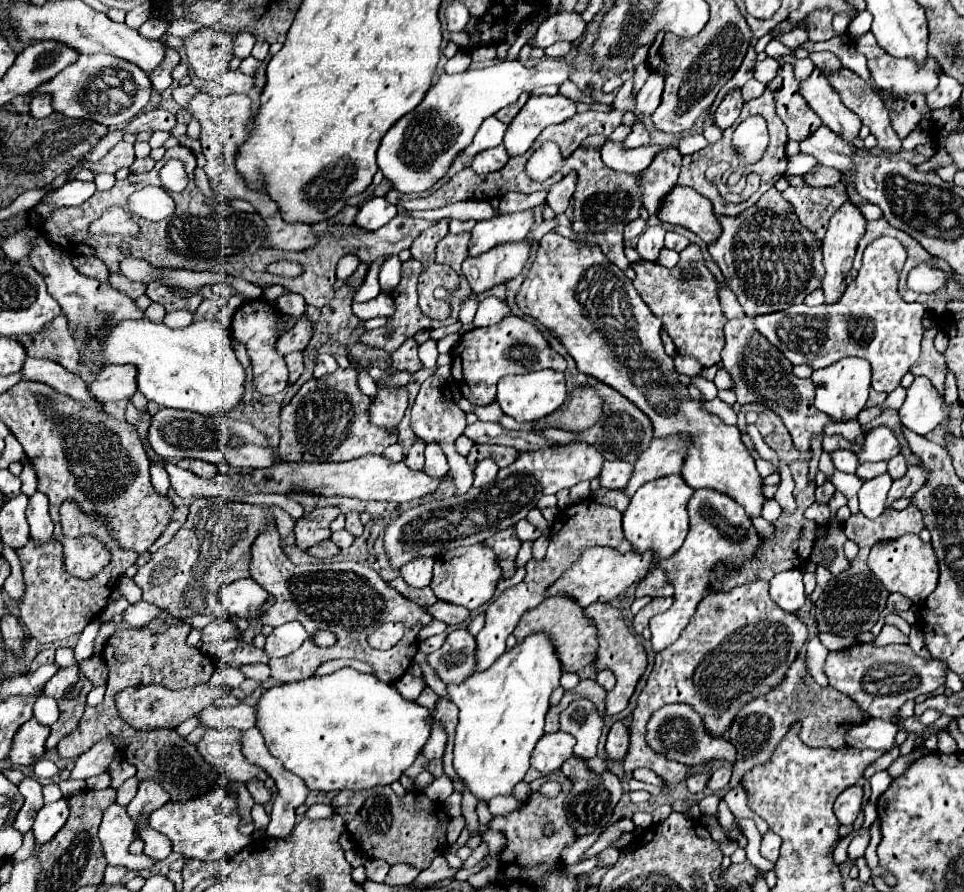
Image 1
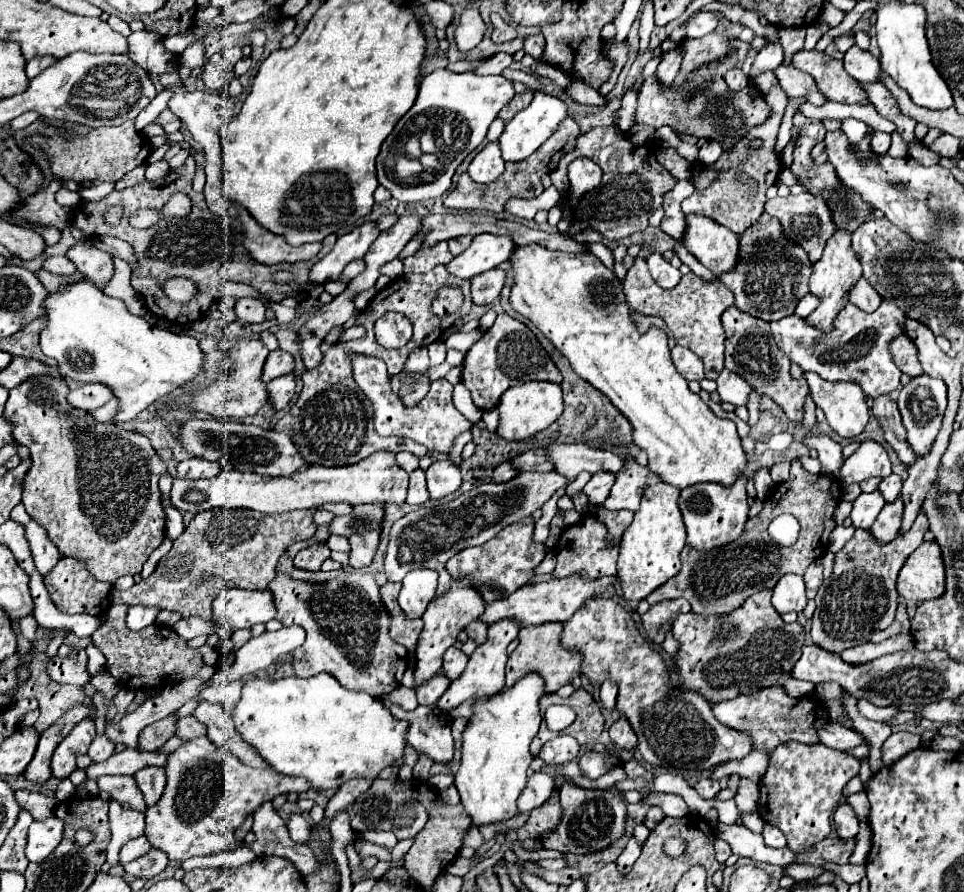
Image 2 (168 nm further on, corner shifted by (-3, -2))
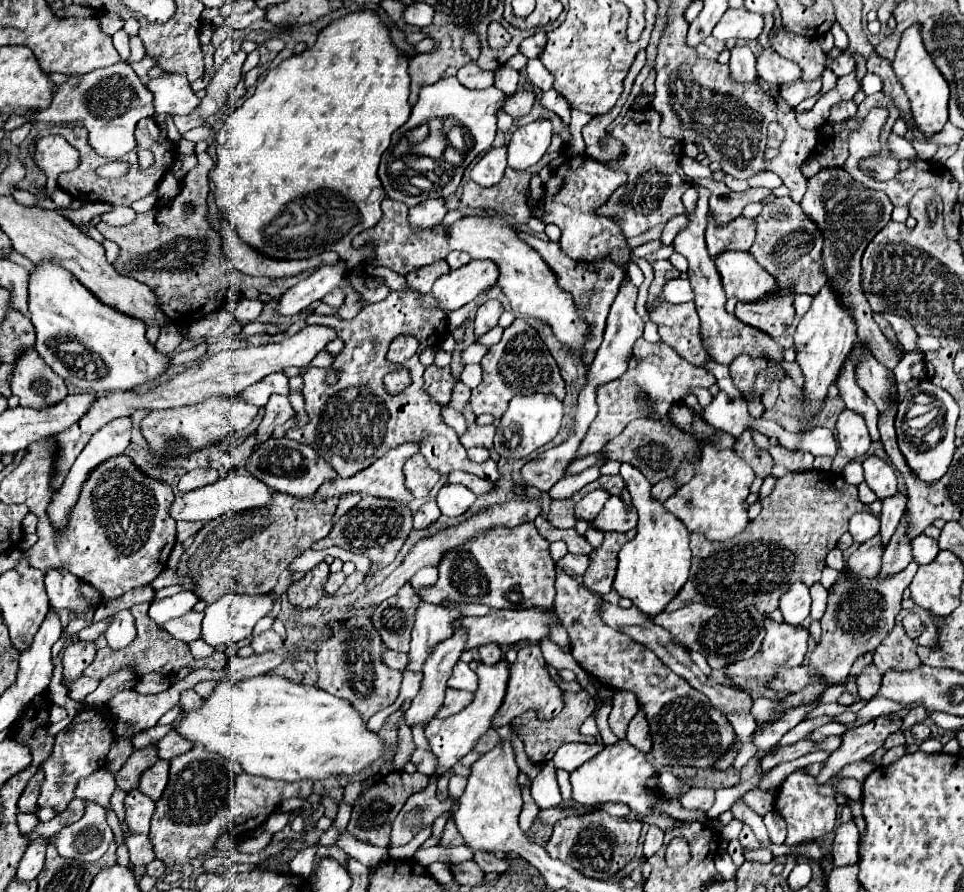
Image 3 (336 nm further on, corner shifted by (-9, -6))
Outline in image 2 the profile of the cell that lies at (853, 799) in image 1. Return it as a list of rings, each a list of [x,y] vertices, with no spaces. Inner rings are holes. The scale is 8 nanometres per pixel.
[[[843,801],[837,807],[837,811],[833,815],[833,823],[835,823],[835,831],[839,833],[841,839],[851,839],[859,833],[859,819],[847,801]]]

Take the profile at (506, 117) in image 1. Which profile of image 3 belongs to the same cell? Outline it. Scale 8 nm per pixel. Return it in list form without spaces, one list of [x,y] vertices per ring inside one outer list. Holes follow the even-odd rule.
[[[517,91],[513,95],[509,95],[505,99],[503,109],[513,117],[513,119],[521,119],[531,111],[531,105],[535,101],[535,95],[531,91]]]

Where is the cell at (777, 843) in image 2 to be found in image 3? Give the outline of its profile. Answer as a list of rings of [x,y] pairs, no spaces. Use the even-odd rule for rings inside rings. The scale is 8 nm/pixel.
[[[775,811],[767,813],[767,815],[765,815],[765,827],[767,827],[767,833],[769,833],[771,843],[781,845],[781,843],[785,841],[787,831],[785,831],[785,821],[781,819],[781,815],[777,815]]]

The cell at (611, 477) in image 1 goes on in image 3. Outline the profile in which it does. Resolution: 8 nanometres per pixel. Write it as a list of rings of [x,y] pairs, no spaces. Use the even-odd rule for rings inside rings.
[[[601,489],[591,491],[589,495],[585,495],[585,497],[575,505],[575,517],[577,517],[577,519],[583,519],[583,521],[591,521],[591,519],[601,511],[601,507],[605,505],[607,499],[609,499],[609,493],[607,493],[607,491],[601,491]]]

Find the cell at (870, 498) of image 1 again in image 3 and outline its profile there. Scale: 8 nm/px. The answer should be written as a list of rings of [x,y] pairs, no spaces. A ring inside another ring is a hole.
[[[855,513],[849,519],[849,533],[855,543],[865,543],[879,533],[879,519],[871,513]]]

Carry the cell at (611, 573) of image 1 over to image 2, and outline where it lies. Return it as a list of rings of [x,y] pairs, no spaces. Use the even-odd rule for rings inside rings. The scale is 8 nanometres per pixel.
[[[569,575],[569,577],[563,577],[563,579],[531,583],[527,587],[521,587],[519,591],[511,593],[505,599],[489,603],[485,613],[481,615],[481,621],[485,621],[489,625],[489,623],[495,623],[499,619],[517,619],[521,623],[521,627],[539,625],[539,623],[547,623],[547,621],[565,623],[567,619],[571,619],[571,615],[575,615],[575,611],[579,611],[579,607],[583,607],[583,603],[587,599],[599,597],[615,581],[617,581],[617,577],[613,577],[613,575],[611,577],[597,577],[597,579],[587,579],[583,575]]]

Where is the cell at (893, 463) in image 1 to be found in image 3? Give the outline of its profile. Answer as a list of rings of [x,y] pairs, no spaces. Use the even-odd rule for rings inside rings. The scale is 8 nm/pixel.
[[[897,493],[889,499],[883,499],[883,511],[881,511],[881,545],[887,547],[889,539],[893,537],[895,529],[897,529],[897,523],[901,521],[903,513],[905,513],[905,503],[907,503],[907,497]]]

